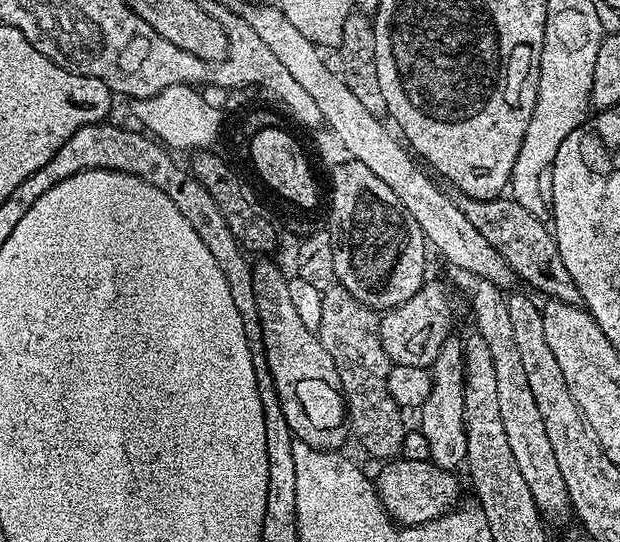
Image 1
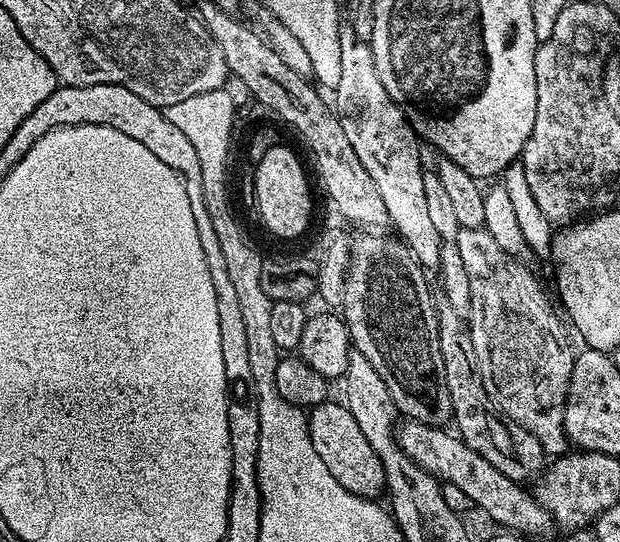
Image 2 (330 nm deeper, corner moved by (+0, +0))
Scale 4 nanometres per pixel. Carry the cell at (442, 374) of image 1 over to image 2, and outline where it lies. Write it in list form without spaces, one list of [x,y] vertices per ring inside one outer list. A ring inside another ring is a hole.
[[[344,26],[340,29],[340,46],[342,48],[342,78],[334,89],[334,96],[336,96],[334,111],[342,122],[342,131],[346,133],[350,146],[354,146],[354,154],[358,154],[362,166],[366,166],[370,178],[374,178],[374,186],[378,186],[378,194],[382,194],[382,203],[386,206],[388,223],[393,229],[396,227],[395,235],[407,244],[425,270],[439,269],[442,241],[438,230],[434,230],[432,225],[426,206],[426,194],[422,187],[425,169],[420,168],[421,141],[408,119],[404,117],[404,111],[394,102],[394,98],[390,98],[390,94],[386,94],[386,86],[382,86],[382,78],[378,78],[378,70],[374,66],[371,43],[367,39],[360,39],[351,26]]]

